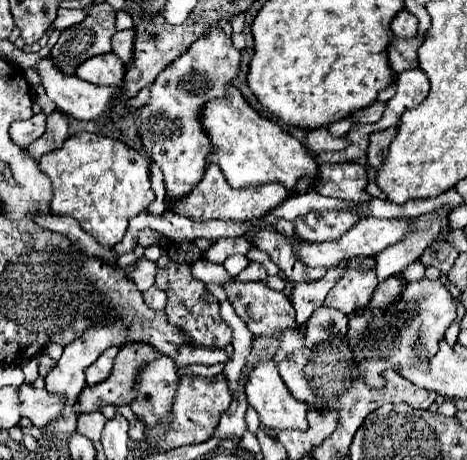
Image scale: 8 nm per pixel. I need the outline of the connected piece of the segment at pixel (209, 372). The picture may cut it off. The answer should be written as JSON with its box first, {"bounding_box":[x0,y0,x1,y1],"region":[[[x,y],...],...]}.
{"bounding_box":[178,363,225,379],"region":[[[225,363],[205,366],[200,364],[188,365],[178,370],[179,377],[184,375],[197,375],[210,379],[223,372]]]}

